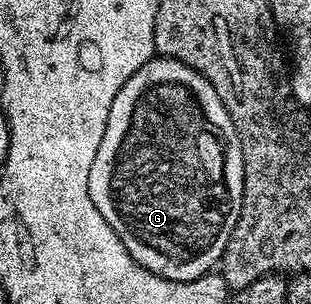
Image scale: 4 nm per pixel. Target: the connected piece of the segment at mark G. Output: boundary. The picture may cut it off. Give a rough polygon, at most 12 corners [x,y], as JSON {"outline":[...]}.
{"outline":[[160,56],[117,91],[89,199],[129,255],[196,281],[239,218],[217,91]]}

